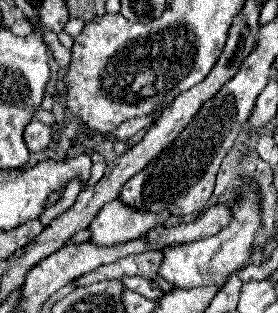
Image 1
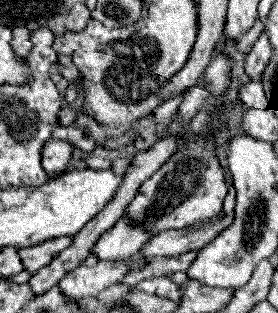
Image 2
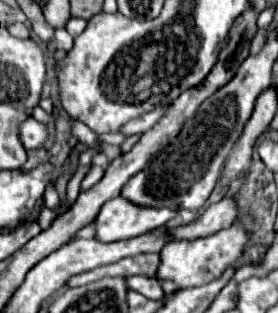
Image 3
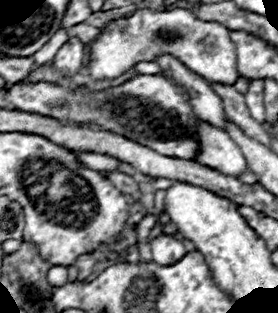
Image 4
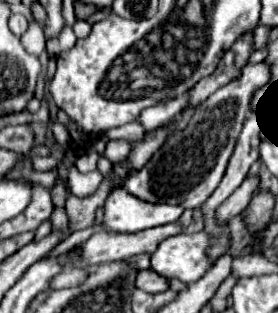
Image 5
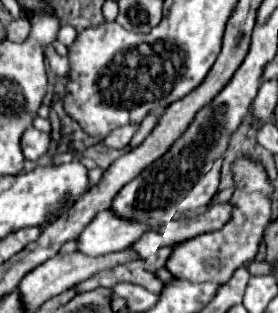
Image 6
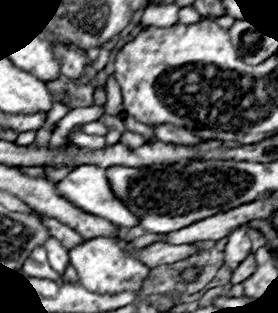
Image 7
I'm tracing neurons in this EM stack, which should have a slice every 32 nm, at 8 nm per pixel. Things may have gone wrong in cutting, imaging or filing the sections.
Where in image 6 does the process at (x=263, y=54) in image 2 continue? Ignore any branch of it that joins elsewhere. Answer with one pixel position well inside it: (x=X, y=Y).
(x=269, y=92)

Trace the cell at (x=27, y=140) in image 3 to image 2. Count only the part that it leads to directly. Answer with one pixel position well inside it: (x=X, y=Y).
(x=58, y=153)

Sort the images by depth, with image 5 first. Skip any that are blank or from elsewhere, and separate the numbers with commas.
5, 7, 3, 1, 6, 4, 2

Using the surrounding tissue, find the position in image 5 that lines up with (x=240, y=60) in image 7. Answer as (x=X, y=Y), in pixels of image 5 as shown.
(x=144, y=22)

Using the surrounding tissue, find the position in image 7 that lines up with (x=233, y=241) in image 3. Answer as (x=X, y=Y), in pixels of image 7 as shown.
(x=147, y=282)

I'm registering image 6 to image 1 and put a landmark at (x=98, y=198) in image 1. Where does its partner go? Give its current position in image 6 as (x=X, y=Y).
(x=92, y=205)

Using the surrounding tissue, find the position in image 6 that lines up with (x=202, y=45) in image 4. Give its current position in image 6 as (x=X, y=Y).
(x=215, y=257)

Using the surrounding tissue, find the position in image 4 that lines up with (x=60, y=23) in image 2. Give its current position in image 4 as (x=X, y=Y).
(x=39, y=265)

